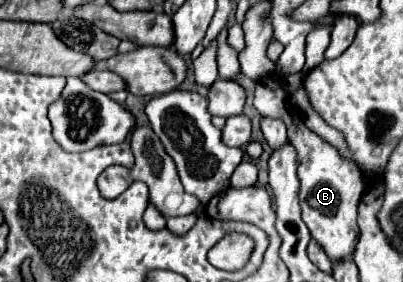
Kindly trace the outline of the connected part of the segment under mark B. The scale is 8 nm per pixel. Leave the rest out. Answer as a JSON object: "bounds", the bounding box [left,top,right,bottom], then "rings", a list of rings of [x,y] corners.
{"bounds":[254,72,366,262],"rings":[[[278,72],[262,78],[256,88],[254,106],[256,110],[266,118],[278,118],[288,128],[290,144],[298,152],[298,178],[300,178],[300,206],[302,206],[302,220],[308,226],[312,238],[324,248],[326,256],[332,262],[346,260],[354,254],[360,228],[358,228],[358,204],[362,198],[362,192],[366,188],[364,174],[356,168],[352,160],[346,160],[336,146],[320,138],[316,132],[304,126],[298,112],[288,104],[288,96],[282,90],[284,80]]]}

